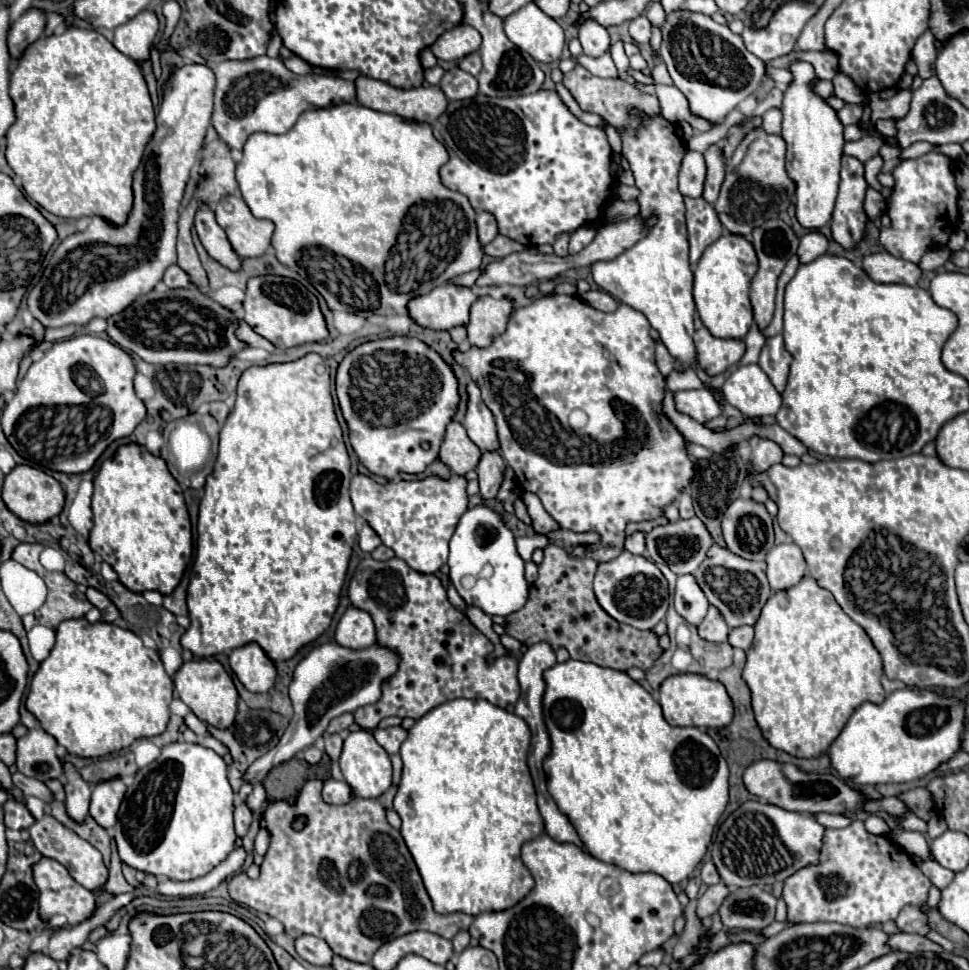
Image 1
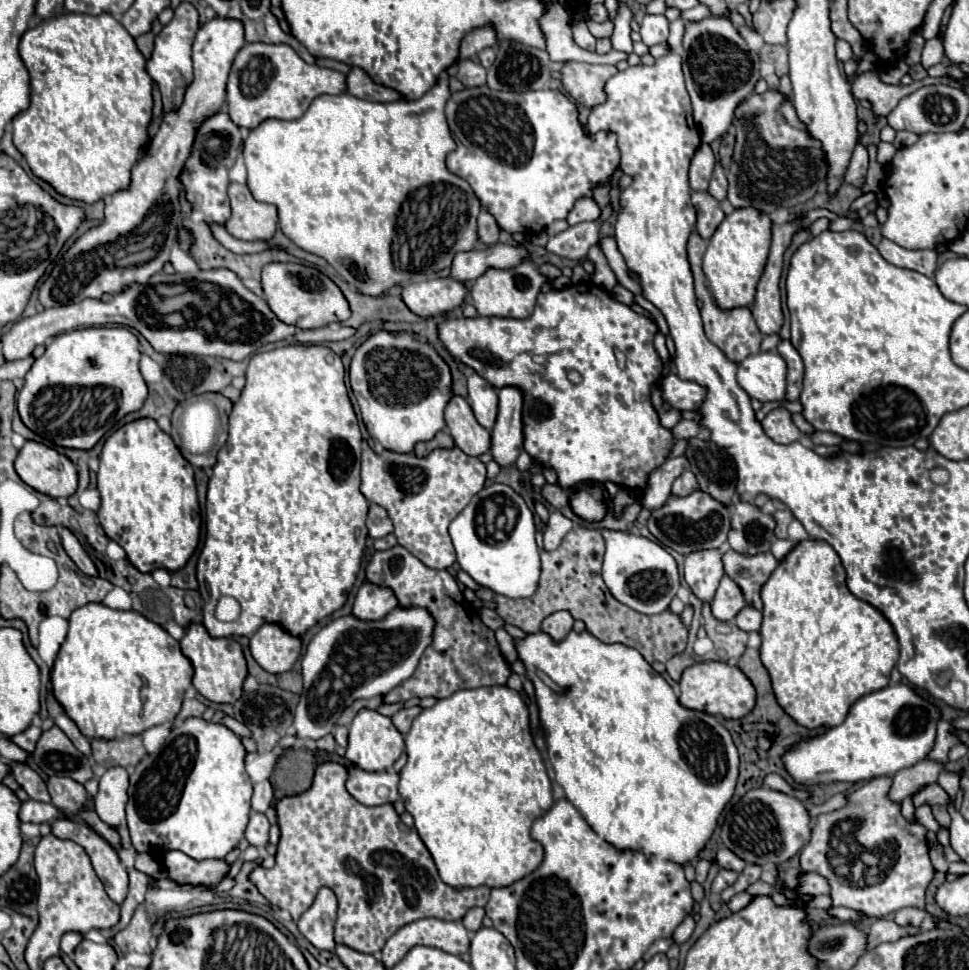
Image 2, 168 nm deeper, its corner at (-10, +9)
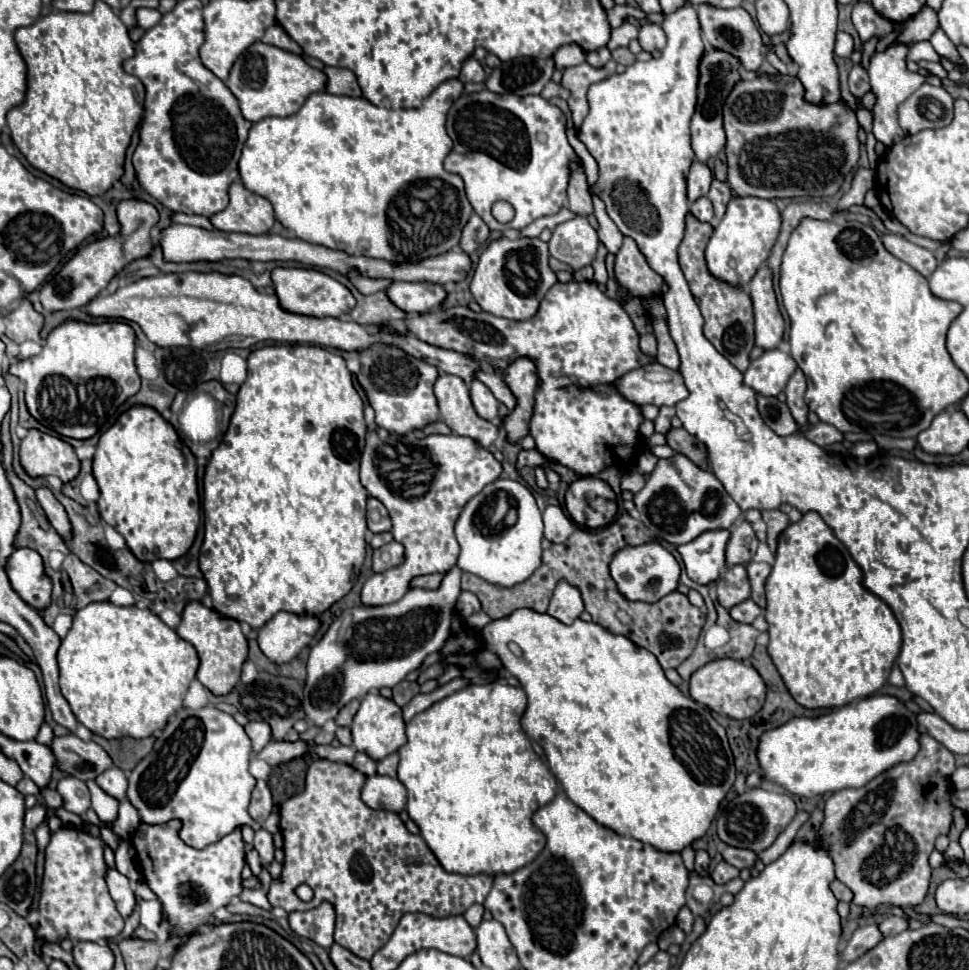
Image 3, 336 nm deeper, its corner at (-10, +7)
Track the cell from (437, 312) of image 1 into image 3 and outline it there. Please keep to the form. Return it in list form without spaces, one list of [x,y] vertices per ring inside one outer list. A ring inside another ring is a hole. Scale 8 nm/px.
[[[392,281],[386,289],[390,301],[400,307],[408,315],[420,315],[422,311],[430,311],[434,305],[440,305],[446,297],[446,291],[436,283],[406,283]]]

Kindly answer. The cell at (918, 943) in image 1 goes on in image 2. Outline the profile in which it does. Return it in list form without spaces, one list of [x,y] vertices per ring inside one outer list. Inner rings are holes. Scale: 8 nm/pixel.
[[[876,919],[870,925],[870,935],[868,935],[868,949],[874,949],[880,943],[888,943],[888,941],[898,941],[906,935],[916,935],[920,933],[920,927],[900,927],[896,925],[892,919]]]

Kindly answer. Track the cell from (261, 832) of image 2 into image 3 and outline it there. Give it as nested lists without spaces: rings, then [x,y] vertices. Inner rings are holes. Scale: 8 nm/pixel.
[[[266,829],[256,831],[254,849],[260,853],[262,865],[270,865],[272,863],[272,859],[274,859],[274,845],[272,845],[272,835]]]

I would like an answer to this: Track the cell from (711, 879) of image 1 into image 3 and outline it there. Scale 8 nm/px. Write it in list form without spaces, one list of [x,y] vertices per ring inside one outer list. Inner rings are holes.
[[[726,847],[722,851],[722,857],[724,861],[728,861],[730,865],[738,867],[738,869],[746,869],[746,867],[752,867],[754,861],[756,861],[756,853],[750,851],[750,849],[738,849],[738,847]]]

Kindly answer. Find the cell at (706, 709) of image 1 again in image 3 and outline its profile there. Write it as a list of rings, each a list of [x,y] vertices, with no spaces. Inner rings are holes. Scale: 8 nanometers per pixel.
[[[716,659],[700,667],[692,675],[690,695],[694,701],[710,707],[712,711],[720,715],[726,715],[732,719],[748,719],[762,709],[764,699],[766,699],[766,685],[760,673],[752,665],[744,661],[736,661],[736,659]]]

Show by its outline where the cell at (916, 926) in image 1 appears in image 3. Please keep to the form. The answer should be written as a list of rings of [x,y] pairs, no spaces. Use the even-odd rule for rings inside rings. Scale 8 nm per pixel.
[[[888,915],[888,917],[884,917],[884,919],[878,923],[878,929],[880,929],[880,933],[882,933],[884,937],[888,937],[888,935],[898,935],[898,933],[902,933],[906,927],[908,927],[908,921],[902,919],[902,917],[894,917],[894,915]]]

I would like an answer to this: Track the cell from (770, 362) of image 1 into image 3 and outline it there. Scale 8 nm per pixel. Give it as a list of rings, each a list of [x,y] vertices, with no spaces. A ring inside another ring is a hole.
[[[796,369],[796,373],[790,377],[788,385],[786,385],[786,403],[788,409],[792,413],[792,417],[798,423],[798,433],[806,433],[808,427],[808,405],[804,403],[804,393],[806,393],[806,377],[800,369]]]

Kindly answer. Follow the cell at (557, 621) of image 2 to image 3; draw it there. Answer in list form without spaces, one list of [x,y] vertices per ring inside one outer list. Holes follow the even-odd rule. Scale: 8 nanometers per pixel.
[[[562,579],[562,581],[556,585],[556,591],[554,591],[554,595],[552,595],[548,613],[554,615],[558,621],[570,625],[576,617],[580,617],[582,611],[584,611],[584,601],[582,601],[580,589]]]

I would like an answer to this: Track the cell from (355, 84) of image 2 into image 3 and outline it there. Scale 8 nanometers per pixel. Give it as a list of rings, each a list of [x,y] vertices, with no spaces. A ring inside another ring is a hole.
[[[324,67],[324,73],[328,77],[328,83],[324,87],[326,93],[332,95],[348,95],[348,97],[360,97],[360,85],[350,69],[342,67]]]

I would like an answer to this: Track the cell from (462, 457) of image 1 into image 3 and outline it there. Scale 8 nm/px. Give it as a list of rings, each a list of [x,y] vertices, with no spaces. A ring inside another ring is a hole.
[[[440,373],[434,383],[434,393],[440,407],[442,421],[456,433],[478,439],[484,447],[490,447],[498,437],[498,427],[482,417],[472,407],[468,385],[456,377]]]

